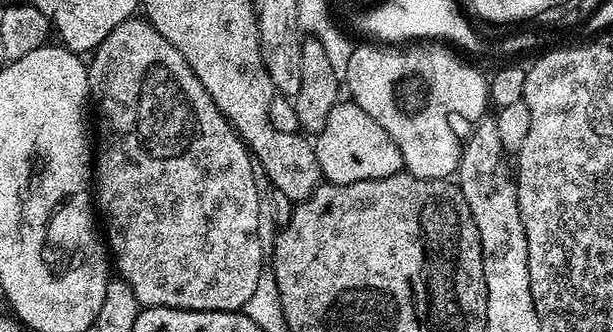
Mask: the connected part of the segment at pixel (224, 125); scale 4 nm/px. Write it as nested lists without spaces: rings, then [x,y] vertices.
[[[132,19],[121,23],[94,49],[90,54],[89,64],[87,65],[87,88],[89,90],[90,100],[93,102],[94,116],[95,113],[99,116],[99,141],[97,137],[93,145],[93,193],[97,198],[97,213],[101,218],[102,228],[105,230],[105,241],[109,246],[109,253],[113,258],[114,268],[116,265],[116,267],[119,268],[120,275],[127,280],[127,285],[131,288],[128,289],[130,296],[136,297],[140,306],[143,307],[169,307],[170,309],[188,309],[189,311],[201,311],[202,313],[233,313],[242,310],[243,305],[249,303],[250,297],[253,296],[253,290],[257,288],[257,279],[261,279],[261,275],[265,271],[265,246],[259,242],[259,207],[261,204],[261,193],[259,197],[259,185],[255,182],[255,173],[257,177],[257,165],[253,160],[251,150],[240,140],[239,134],[232,128],[231,122],[228,121],[222,111],[215,106],[213,99],[207,94],[205,87],[197,79],[197,75],[193,75],[193,71],[189,67],[189,63],[185,63],[181,51],[177,51],[177,47],[173,47],[173,43],[169,43],[169,39],[165,39],[165,35],[158,33],[145,19]]]

